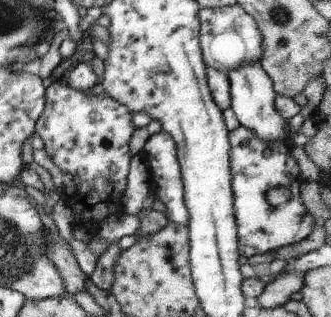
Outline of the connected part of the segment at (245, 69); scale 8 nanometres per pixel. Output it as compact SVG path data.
M250 62L242 64L234 69L227 71L227 78L230 92L230 107L238 120L240 126L253 131L257 138L264 141L281 142L287 141L285 135L285 123L283 117L273 106L275 91L272 85L272 80L269 79L266 72L262 69L259 62Z

